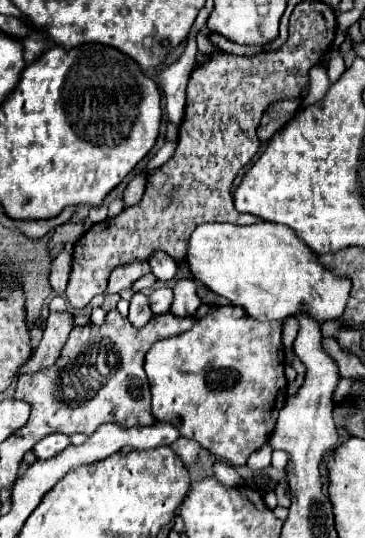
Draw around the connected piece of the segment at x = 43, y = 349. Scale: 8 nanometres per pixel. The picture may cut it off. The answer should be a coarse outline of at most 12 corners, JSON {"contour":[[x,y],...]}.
{"contour":[[51,312],[39,346],[17,376],[49,368],[73,328],[69,312]]}

